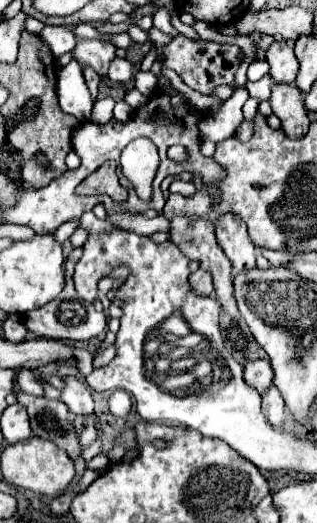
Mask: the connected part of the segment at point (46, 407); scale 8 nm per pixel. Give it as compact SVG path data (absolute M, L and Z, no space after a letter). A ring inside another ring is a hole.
M17 393L17 401L31 417L33 435L53 441L57 447L65 449L71 459L81 455L79 437L73 429L73 413L69 413L69 407L65 407L63 401L51 401L27 393Z

